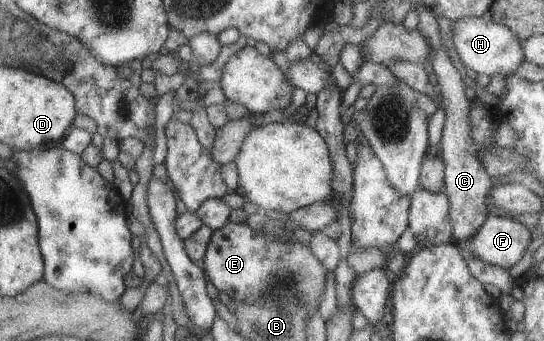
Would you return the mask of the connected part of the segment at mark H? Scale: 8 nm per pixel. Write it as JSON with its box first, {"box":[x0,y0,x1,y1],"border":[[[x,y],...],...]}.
{"box":[451,17,524,77],"border":[[[466,17],[451,21],[454,48],[461,60],[461,66],[469,68],[476,74],[486,74],[489,77],[501,74],[507,76],[515,73],[524,60],[521,41],[512,30],[496,22],[485,21],[482,17]]]}

